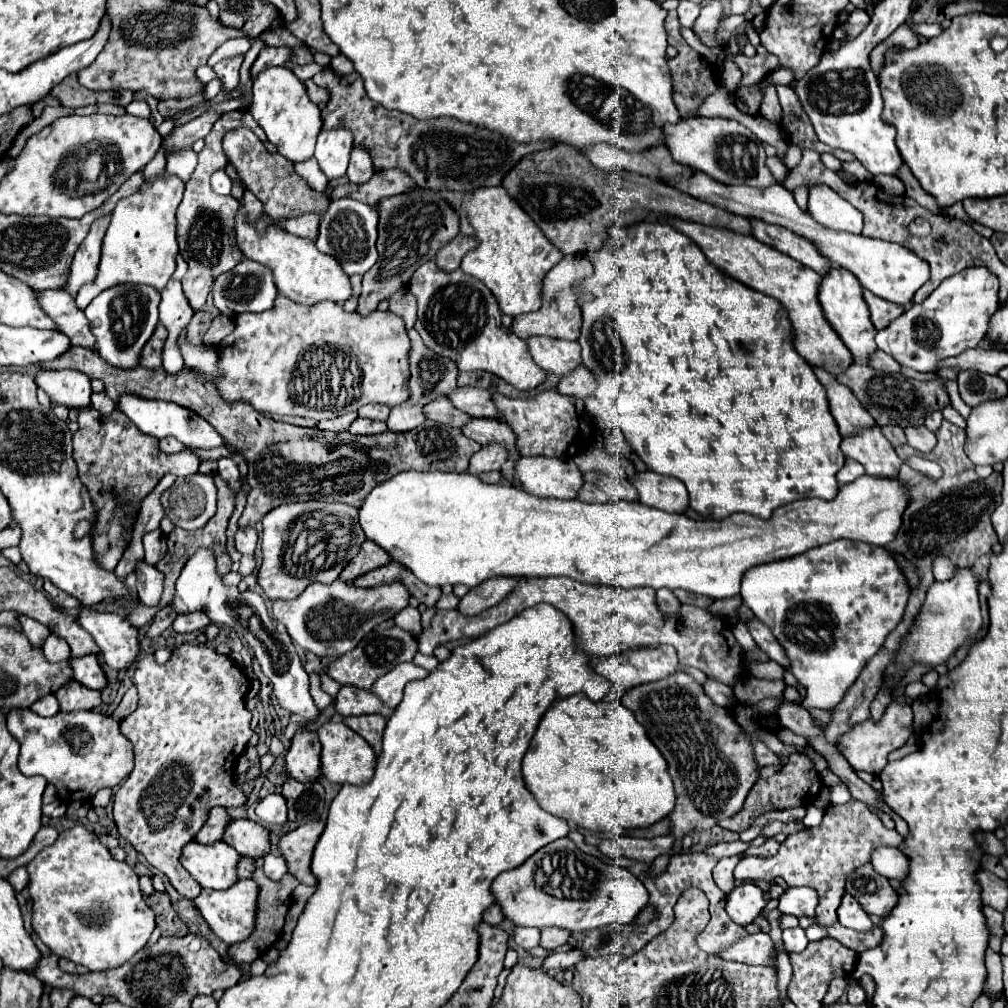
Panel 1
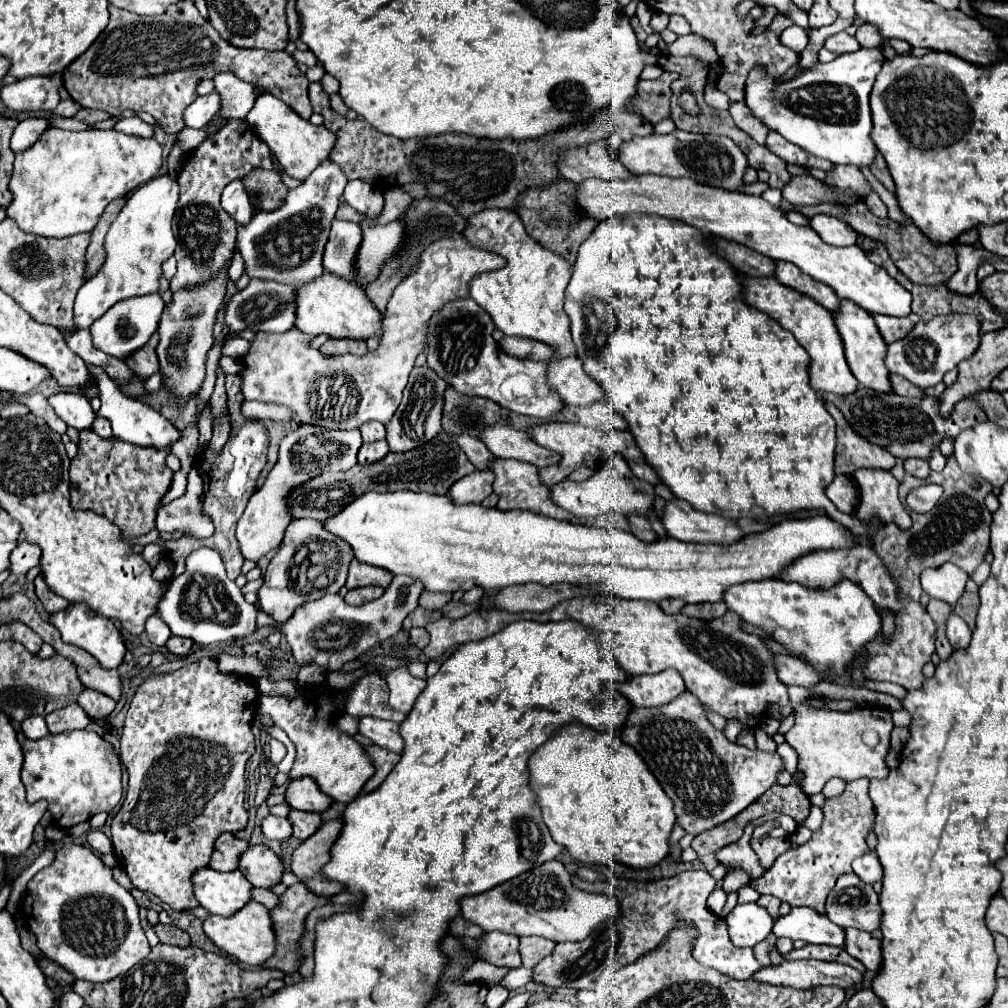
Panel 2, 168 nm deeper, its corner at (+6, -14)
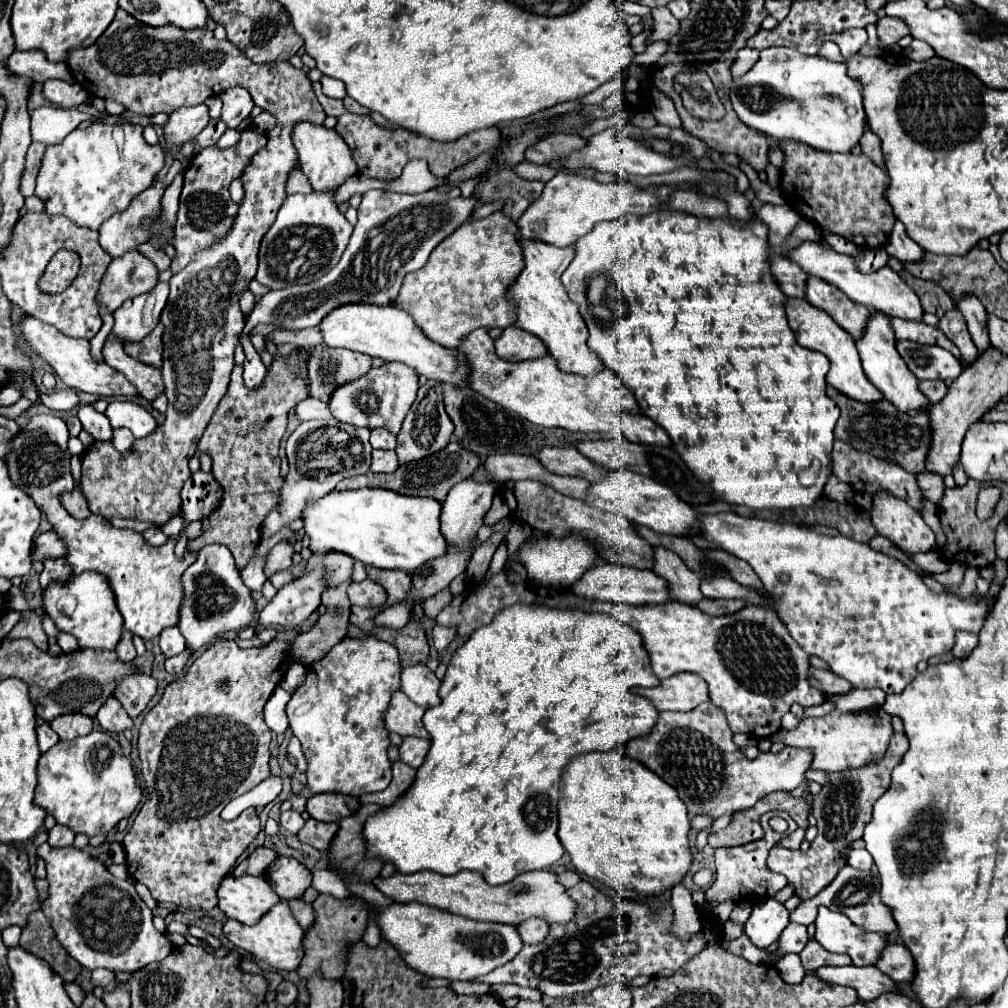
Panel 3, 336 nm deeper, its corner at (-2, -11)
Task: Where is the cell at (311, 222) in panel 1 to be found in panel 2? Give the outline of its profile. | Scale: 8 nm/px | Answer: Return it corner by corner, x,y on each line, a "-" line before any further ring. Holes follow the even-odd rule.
324,160
318,168
294,190
288,192
282,208
274,212
256,212
252,222
238,224
238,250
244,256
244,268
252,278
276,280
290,286
308,284
322,268
322,252
328,240
330,222
340,204
340,196
346,186
346,176
332,164
-
280,268
290,268
290,272
278,272

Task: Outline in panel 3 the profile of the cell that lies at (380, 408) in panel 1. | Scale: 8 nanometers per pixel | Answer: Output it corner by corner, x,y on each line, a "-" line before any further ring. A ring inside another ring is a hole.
374,429
370,435
370,445
374,449
396,449
396,435
392,435
388,429

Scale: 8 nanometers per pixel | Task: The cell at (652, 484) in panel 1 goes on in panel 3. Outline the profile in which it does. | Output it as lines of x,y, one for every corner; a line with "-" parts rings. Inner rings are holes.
718,513
702,515
702,537
710,543
720,543
728,553
750,563
766,591
772,593
776,615
786,625
792,639
806,653
824,659
836,675
858,689
882,687
886,693
902,693
902,689
916,677
918,661
948,653
954,647
956,631
978,633
992,611
992,601
984,597
962,599
946,591
930,591
922,577
904,563
844,535
820,535
792,523

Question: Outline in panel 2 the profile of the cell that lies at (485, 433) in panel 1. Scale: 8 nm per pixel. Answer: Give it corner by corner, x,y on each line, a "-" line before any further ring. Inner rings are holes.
494,458
490,464
490,470
496,474
494,480
494,492
500,496
498,500
498,508
500,510
530,510
536,514
544,514
550,518
558,518
558,520
572,520
572,522
582,522
578,518
574,518
570,512
560,510
552,500
550,500
550,488
544,486
538,480
538,468
528,464
528,462
520,462
520,460
508,460
508,458

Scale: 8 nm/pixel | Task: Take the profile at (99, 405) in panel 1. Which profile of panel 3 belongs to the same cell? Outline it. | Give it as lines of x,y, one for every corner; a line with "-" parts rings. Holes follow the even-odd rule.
116,429
114,431
114,439
112,445
120,451
120,453
128,453
128,449
132,449
136,437
132,437
132,433
128,433
128,429

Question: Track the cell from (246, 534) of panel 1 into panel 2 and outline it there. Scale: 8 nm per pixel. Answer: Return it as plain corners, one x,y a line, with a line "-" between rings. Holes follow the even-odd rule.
302,424
294,432
286,434
286,438
280,442
280,458
276,466
270,470
266,482
262,488
258,488
252,496
250,502
238,520
236,528
236,538
240,544
240,552
246,560
258,560
264,556
268,550
274,550
292,520
286,508
286,496
290,494
292,488
300,486
302,482
310,480
312,476
322,474
324,470
348,470
356,464
356,452
362,446
362,438
358,430
324,430
318,426

